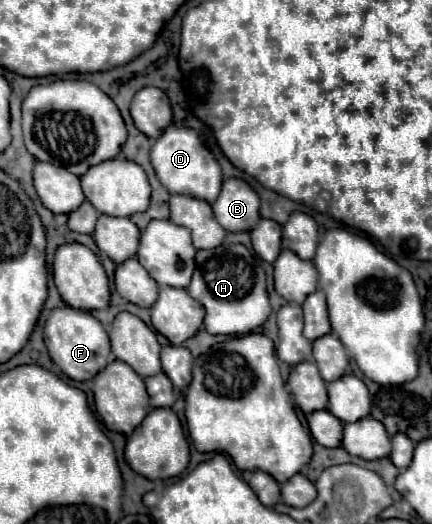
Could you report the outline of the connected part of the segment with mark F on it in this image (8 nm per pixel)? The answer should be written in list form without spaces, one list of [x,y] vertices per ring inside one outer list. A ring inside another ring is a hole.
[[[55,308],[45,324],[45,346],[51,360],[73,380],[91,380],[99,374],[111,360],[109,336],[101,322],[85,310],[75,308]]]

